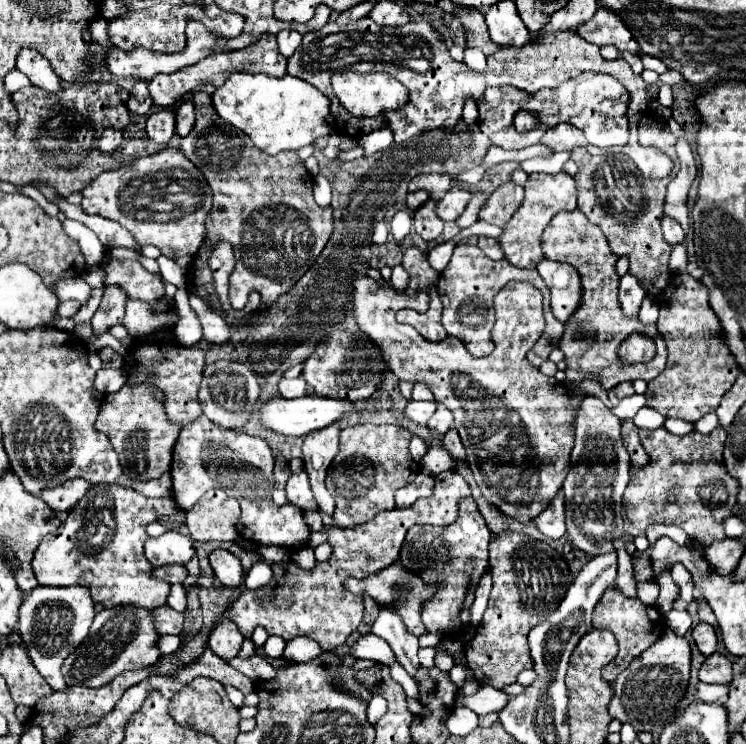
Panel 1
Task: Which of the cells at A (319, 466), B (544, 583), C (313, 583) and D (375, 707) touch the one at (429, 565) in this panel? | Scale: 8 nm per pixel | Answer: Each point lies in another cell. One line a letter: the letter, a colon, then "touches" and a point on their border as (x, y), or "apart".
A: apart
B: touches (487, 550)
C: touches (432, 525)
D: apart

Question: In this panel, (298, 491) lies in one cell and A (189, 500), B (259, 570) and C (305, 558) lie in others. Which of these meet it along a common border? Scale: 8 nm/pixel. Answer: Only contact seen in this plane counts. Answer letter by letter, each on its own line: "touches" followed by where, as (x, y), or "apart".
A: touches (296, 506)
B: apart
C: apart

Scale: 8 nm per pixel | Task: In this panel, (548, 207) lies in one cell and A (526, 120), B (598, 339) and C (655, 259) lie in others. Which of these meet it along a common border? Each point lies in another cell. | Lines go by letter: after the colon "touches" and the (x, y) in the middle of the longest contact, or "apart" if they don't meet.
A: apart
B: touches (546, 228)
C: touches (576, 192)

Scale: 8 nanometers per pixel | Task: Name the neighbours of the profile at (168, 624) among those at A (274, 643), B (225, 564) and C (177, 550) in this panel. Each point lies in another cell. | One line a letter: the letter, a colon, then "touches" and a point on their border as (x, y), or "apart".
A: apart
B: apart
C: apart

